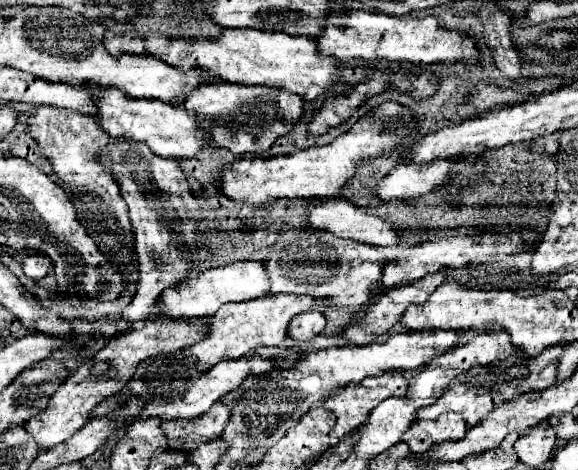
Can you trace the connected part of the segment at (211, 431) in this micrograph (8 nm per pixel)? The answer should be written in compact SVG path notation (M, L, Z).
M216 401L206 413L193 419L162 421L162 431L168 439L168 447L174 451L190 451L202 441L218 439L230 419L230 407Z

